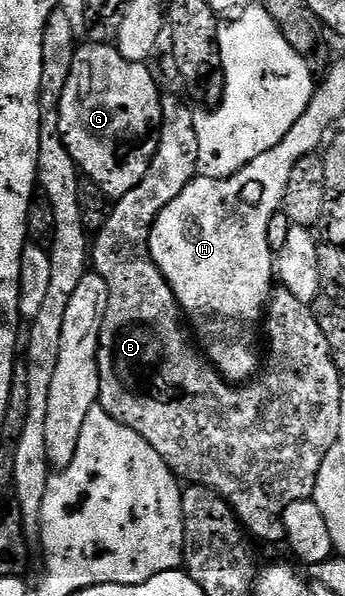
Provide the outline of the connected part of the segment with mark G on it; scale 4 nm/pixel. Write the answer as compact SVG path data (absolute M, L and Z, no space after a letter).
M84 43L76 47L73 66L69 70L69 80L65 90L61 90L59 103L59 133L65 150L73 158L76 168L86 179L97 185L109 198L129 194L133 186L145 178L153 155L152 141L143 140L147 132L154 133L163 118L164 93L159 92L159 84L146 63L126 61L115 46L110 44Z

